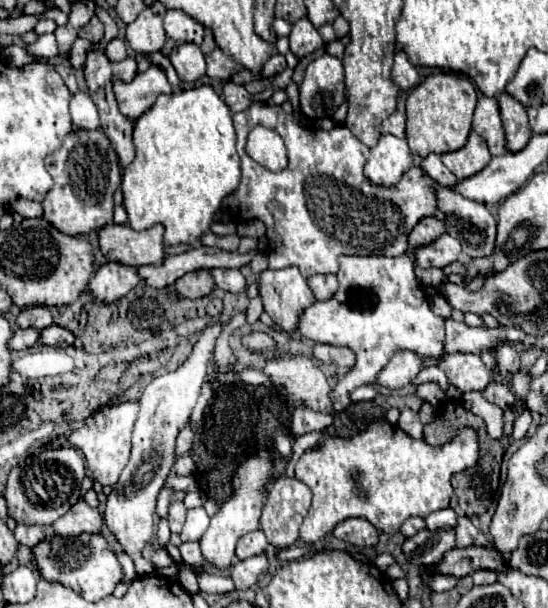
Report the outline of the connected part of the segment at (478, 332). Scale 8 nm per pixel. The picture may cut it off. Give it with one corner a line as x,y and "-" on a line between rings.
452,318
446,320
446,352
480,354
482,350
496,348
506,340
523,342
525,336
526,334
518,328
468,328
464,322
456,322

